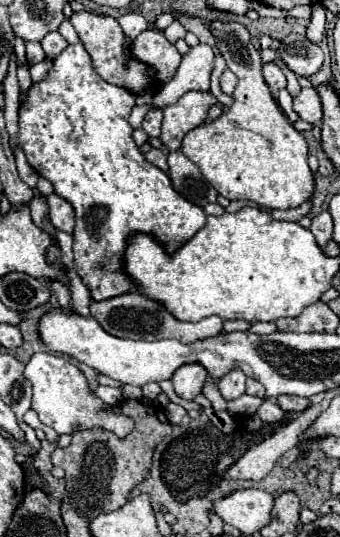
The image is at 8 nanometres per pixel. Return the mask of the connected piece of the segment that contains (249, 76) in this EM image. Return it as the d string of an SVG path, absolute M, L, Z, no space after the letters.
M214 19L210 23L210 33L216 39L216 47L222 53L222 57L228 63L228 69L232 73L236 73L238 77L238 85L234 89L234 103L228 111L224 111L216 121L212 121L210 125L200 125L196 129L192 129L184 141L182 141L182 153L194 163L198 165L200 173L212 183L212 187L218 191L218 195L226 197L226 199L246 199L246 201L254 201L260 207L268 207L268 209L292 209L292 207L300 207L302 203L310 201L312 193L314 193L314 175L308 167L308 145L302 137L302 133L298 133L288 119L284 117L284 113L278 109L276 101L270 95L270 89L262 77L262 59L260 53L254 49L252 41L250 41L250 33L242 23L236 21L220 21Z

